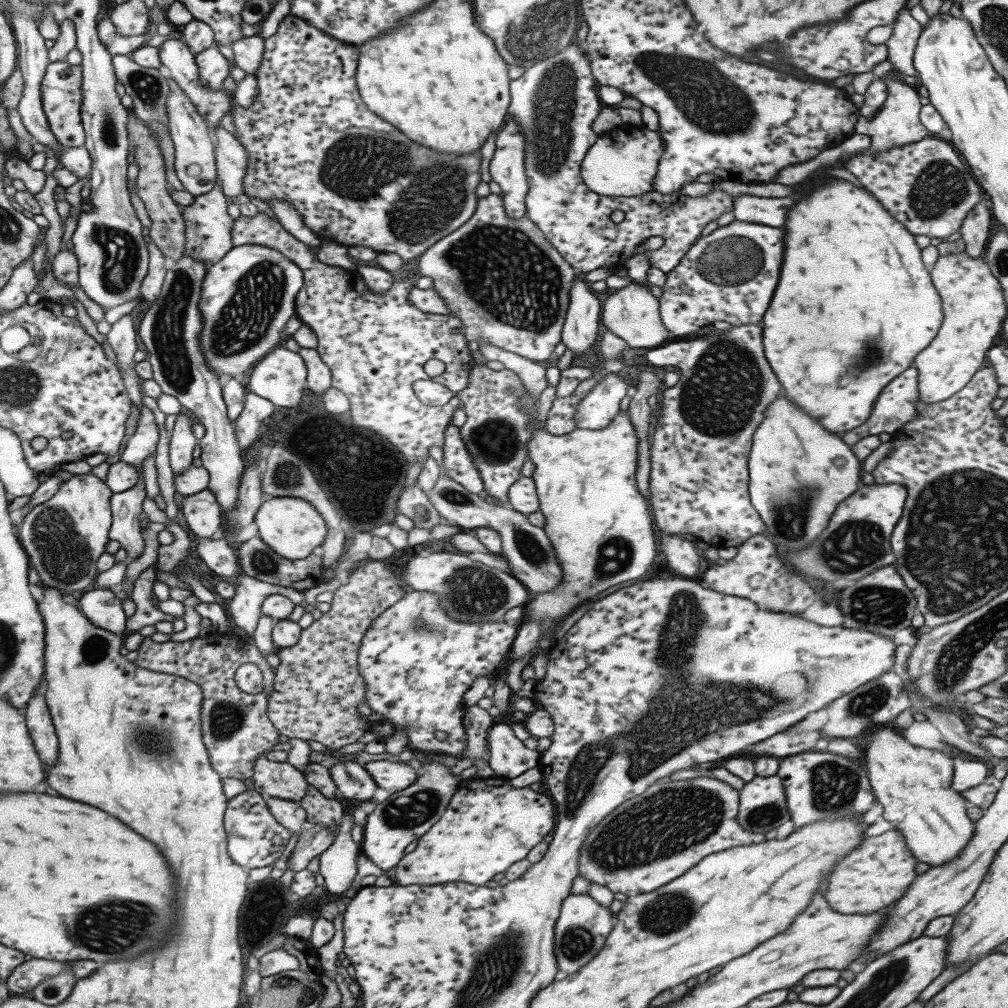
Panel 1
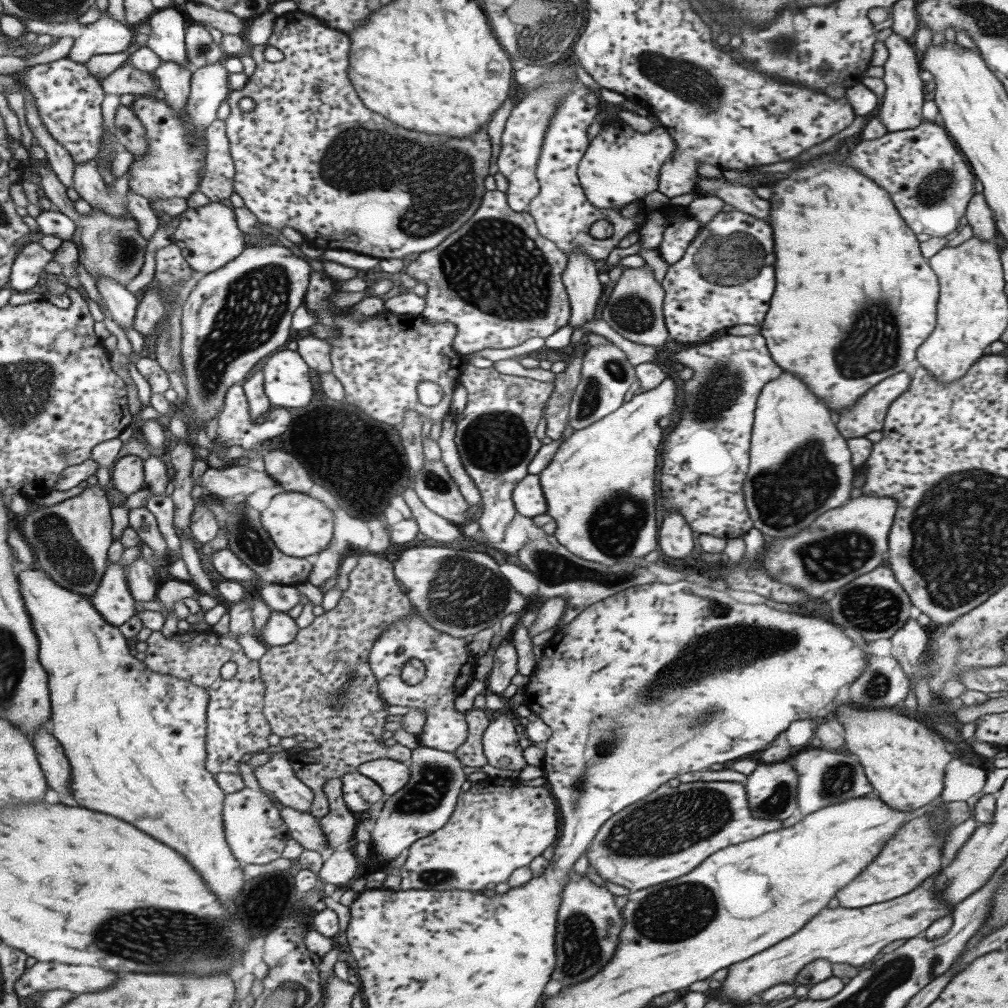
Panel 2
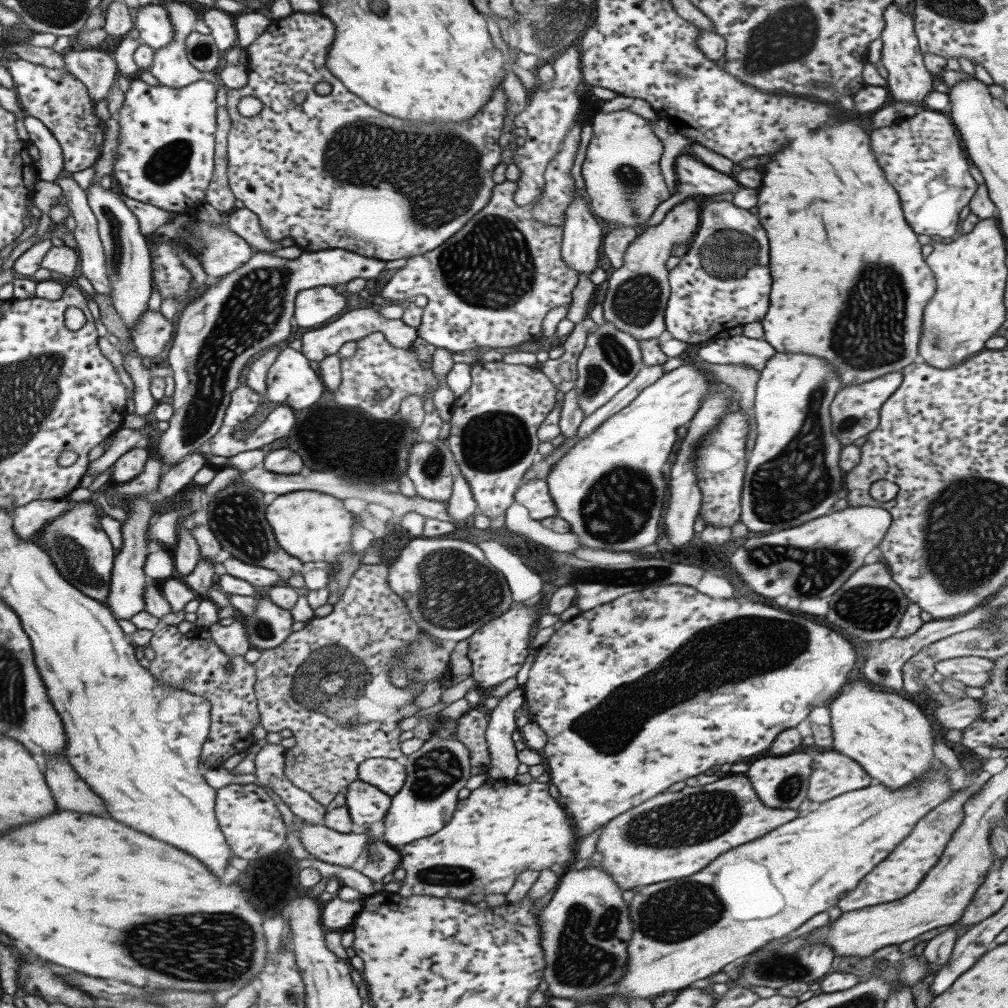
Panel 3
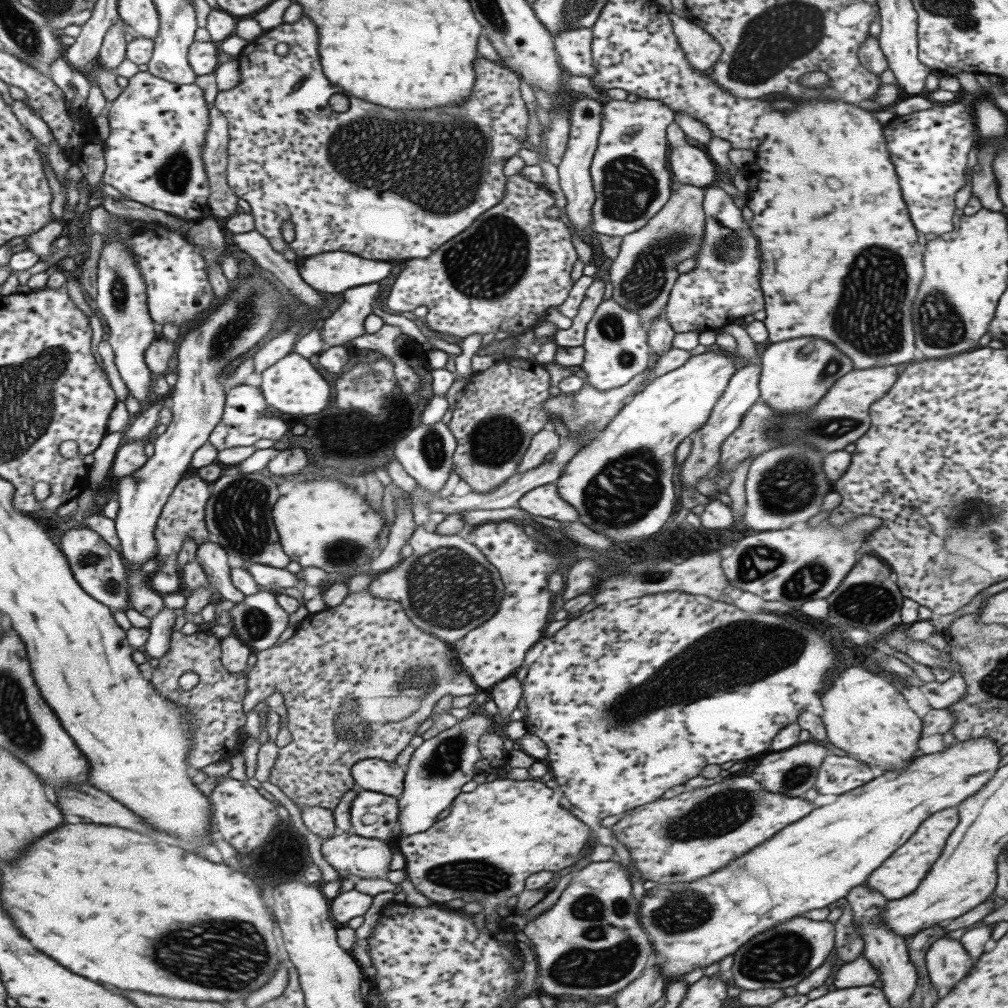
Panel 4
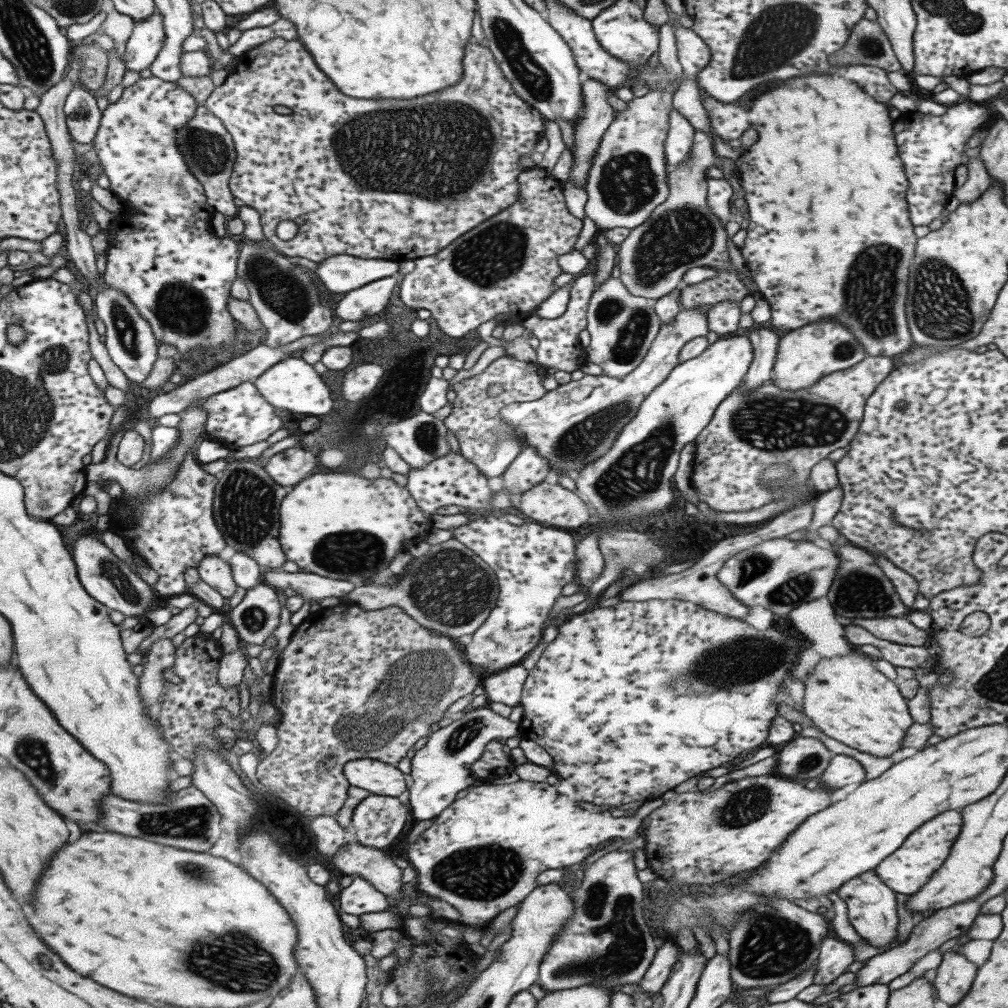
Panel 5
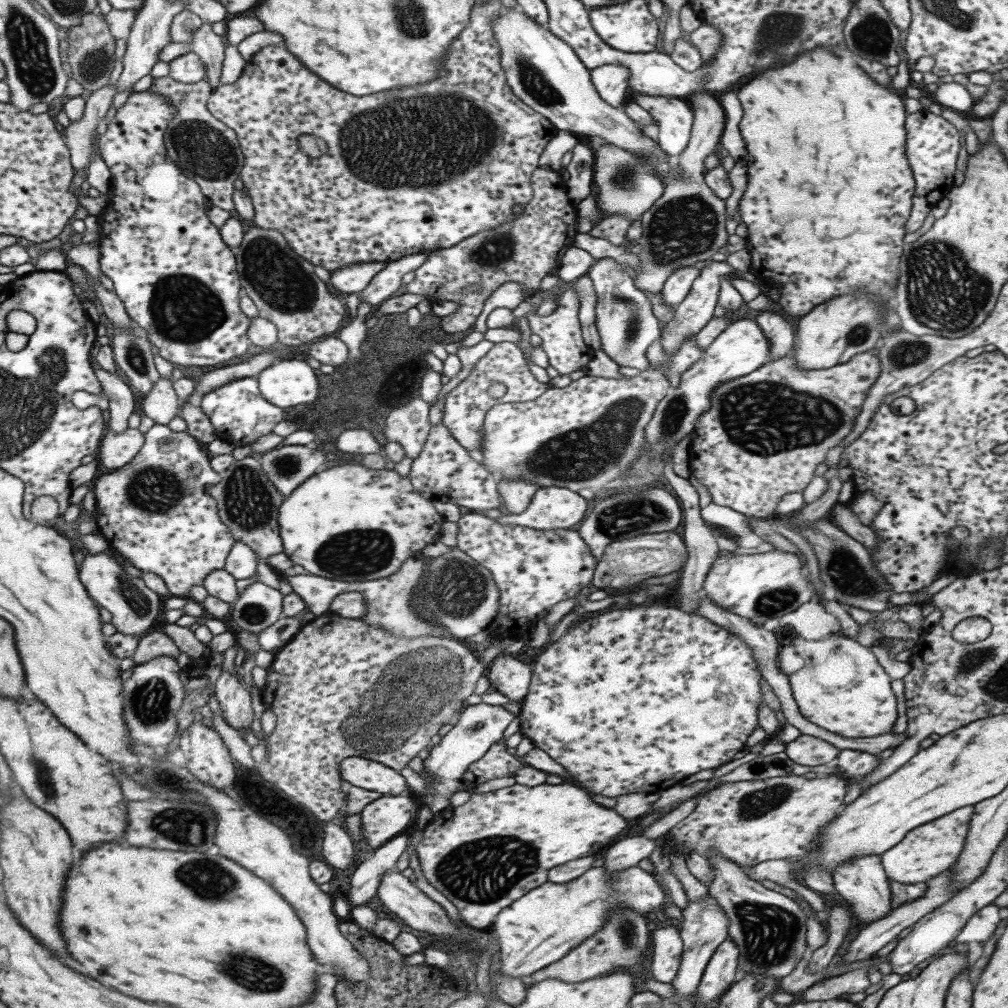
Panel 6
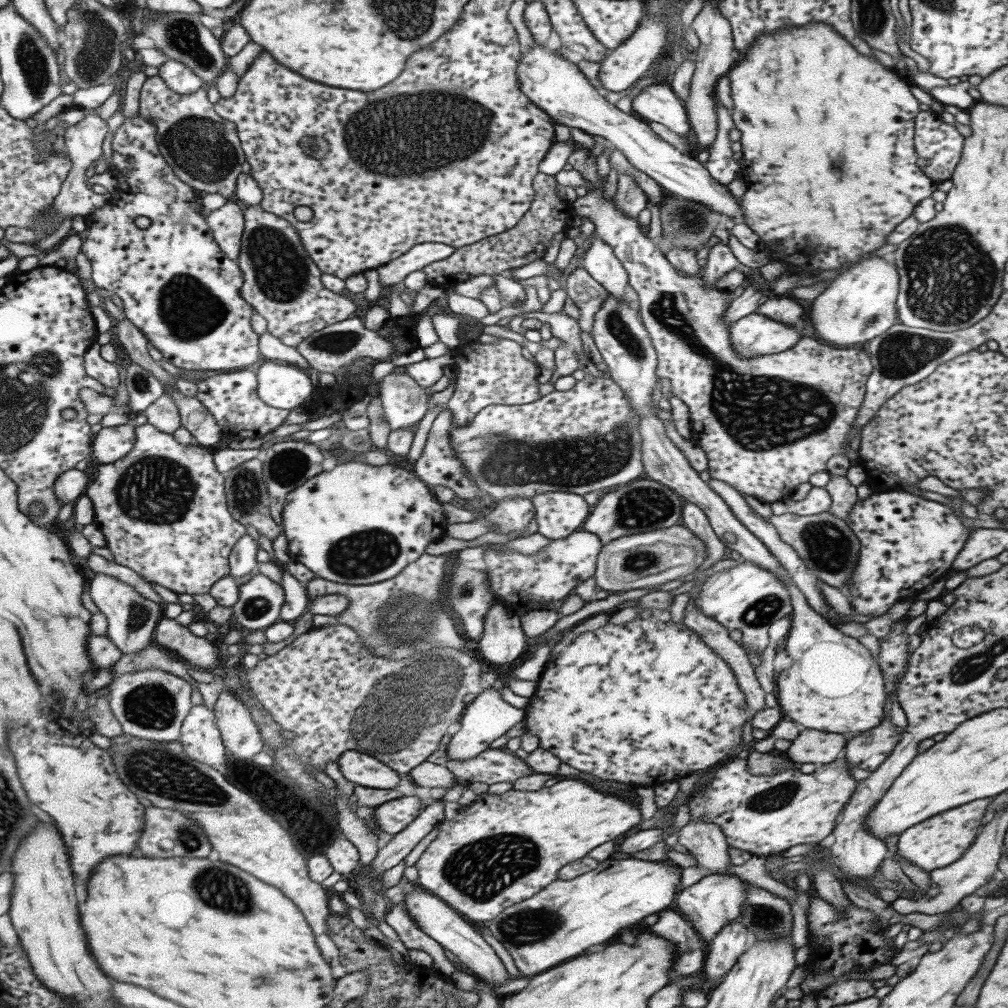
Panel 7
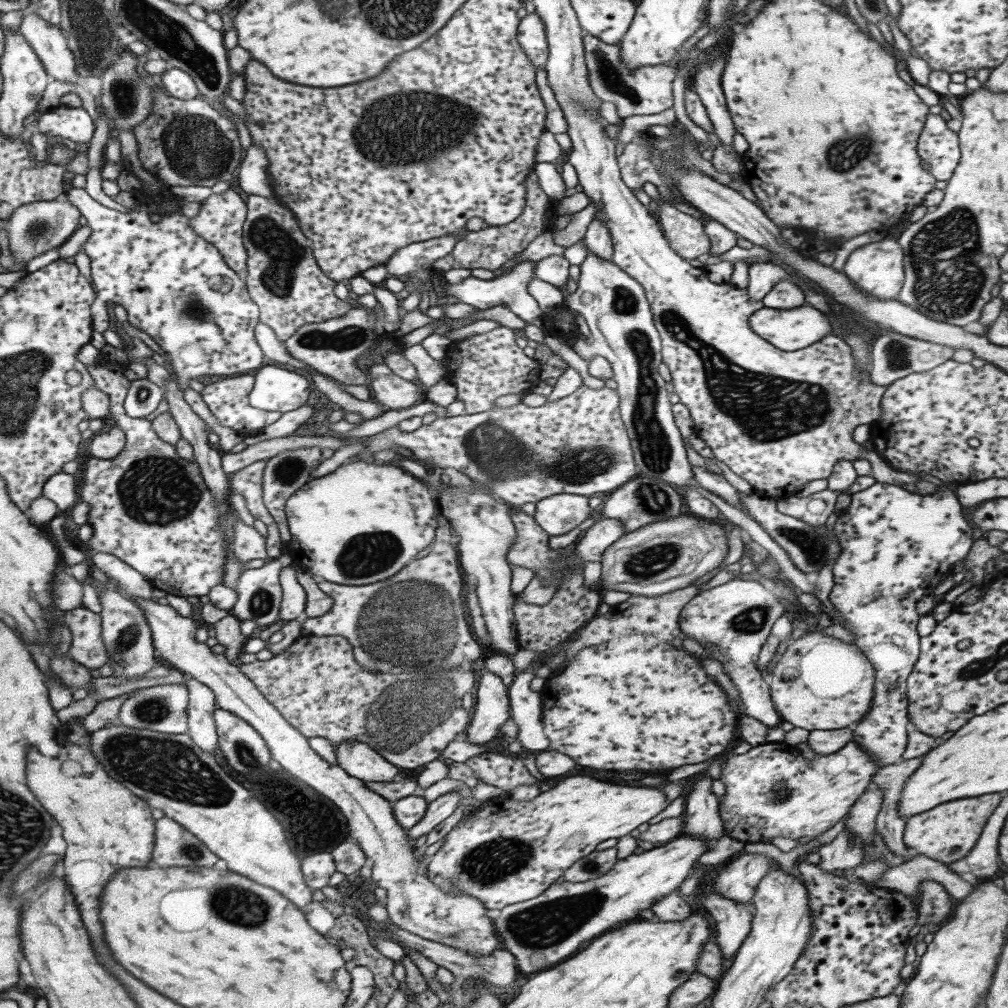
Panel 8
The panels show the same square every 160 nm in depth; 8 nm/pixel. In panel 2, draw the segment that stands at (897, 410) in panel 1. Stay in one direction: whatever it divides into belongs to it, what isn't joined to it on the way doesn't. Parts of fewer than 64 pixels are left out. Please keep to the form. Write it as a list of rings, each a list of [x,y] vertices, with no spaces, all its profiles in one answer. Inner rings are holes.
[[[904,371],[881,379],[866,390],[853,406],[841,409],[834,416],[834,425],[843,438],[863,437],[873,430],[881,430],[883,419],[895,398],[910,385],[910,377]]]

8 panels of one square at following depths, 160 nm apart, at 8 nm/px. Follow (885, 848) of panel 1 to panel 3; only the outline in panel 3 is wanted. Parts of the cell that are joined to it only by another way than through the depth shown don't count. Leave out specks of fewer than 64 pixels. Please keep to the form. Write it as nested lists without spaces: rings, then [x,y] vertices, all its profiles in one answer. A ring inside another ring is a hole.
[[[987,758],[985,763],[979,768],[979,772],[971,781],[969,789],[951,795],[947,800],[941,802],[941,805],[935,806],[925,817],[922,817],[915,823],[911,832],[901,841],[901,844],[889,852],[889,856],[879,862],[861,882],[842,896],[835,904],[843,912],[850,910],[859,910],[866,906],[878,905],[884,902],[891,902],[903,898],[909,894],[918,885],[918,882],[927,874],[927,871],[937,862],[941,856],[947,841],[953,834],[954,830],[961,824],[963,819],[963,804],[972,795],[979,790],[985,781],[992,775],[999,773],[1004,769],[1007,763],[1003,758]]]

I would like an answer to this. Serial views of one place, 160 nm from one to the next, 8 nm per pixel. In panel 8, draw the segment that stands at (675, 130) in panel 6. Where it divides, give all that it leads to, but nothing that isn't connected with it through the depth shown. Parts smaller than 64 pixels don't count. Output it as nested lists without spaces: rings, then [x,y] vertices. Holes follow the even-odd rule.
[[[583,32],[582,47],[587,69],[587,78],[593,94],[600,100],[612,102],[619,118],[627,116],[647,116],[659,114],[671,107],[671,82],[675,78],[677,69],[668,65],[640,66],[627,70],[620,63],[620,43],[607,44],[601,39]]]

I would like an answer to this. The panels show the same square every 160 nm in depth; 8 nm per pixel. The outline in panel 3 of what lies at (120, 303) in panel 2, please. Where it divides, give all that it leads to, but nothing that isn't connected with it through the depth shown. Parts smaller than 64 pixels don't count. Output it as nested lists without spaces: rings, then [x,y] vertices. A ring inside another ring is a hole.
[[[71,176],[61,177],[56,182],[61,188],[61,196],[64,197],[67,206],[69,206],[69,211],[75,222],[74,237],[78,242],[80,257],[79,272],[91,282],[96,291],[109,296],[112,300],[111,281],[106,271],[107,253],[105,253],[105,247],[100,237],[98,219],[88,202],[87,191],[83,190]]]

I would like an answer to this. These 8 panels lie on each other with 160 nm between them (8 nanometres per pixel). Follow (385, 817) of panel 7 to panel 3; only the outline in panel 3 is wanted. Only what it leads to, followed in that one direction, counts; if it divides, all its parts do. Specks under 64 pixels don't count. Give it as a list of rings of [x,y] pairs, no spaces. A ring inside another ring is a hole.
[[[359,779],[345,788],[346,808],[353,824],[369,828],[373,822],[383,821],[391,797]]]

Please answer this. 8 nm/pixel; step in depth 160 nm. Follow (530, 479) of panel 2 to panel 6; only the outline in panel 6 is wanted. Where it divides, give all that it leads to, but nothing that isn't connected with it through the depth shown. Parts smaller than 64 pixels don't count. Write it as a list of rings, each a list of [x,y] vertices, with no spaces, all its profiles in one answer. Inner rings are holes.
[[[539,487],[521,514],[502,514],[495,518],[499,524],[516,524],[533,530],[568,529],[579,524],[587,515],[587,501],[567,488]]]

